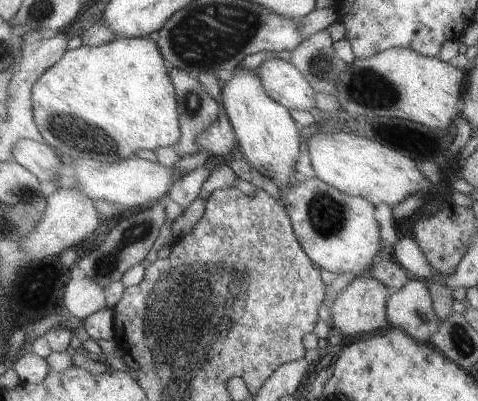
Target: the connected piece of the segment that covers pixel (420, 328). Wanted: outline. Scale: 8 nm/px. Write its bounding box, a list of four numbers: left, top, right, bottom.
[387,278,441,344]

